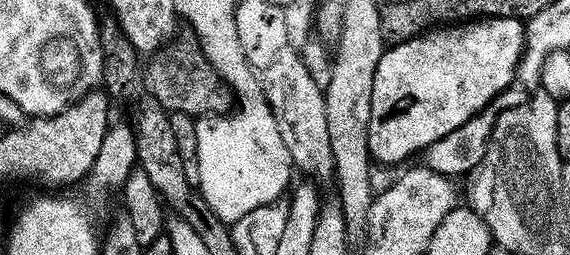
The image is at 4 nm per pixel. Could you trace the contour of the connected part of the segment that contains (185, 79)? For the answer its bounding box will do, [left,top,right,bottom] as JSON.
[143,29,233,117]

